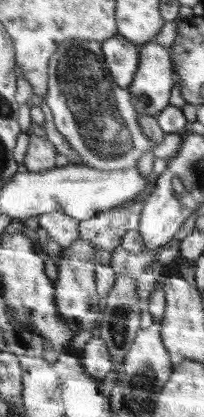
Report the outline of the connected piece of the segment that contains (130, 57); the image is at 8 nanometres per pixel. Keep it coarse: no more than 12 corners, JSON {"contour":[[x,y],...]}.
{"contour":[[118,34],[104,42],[112,77],[127,90],[140,45]]}

